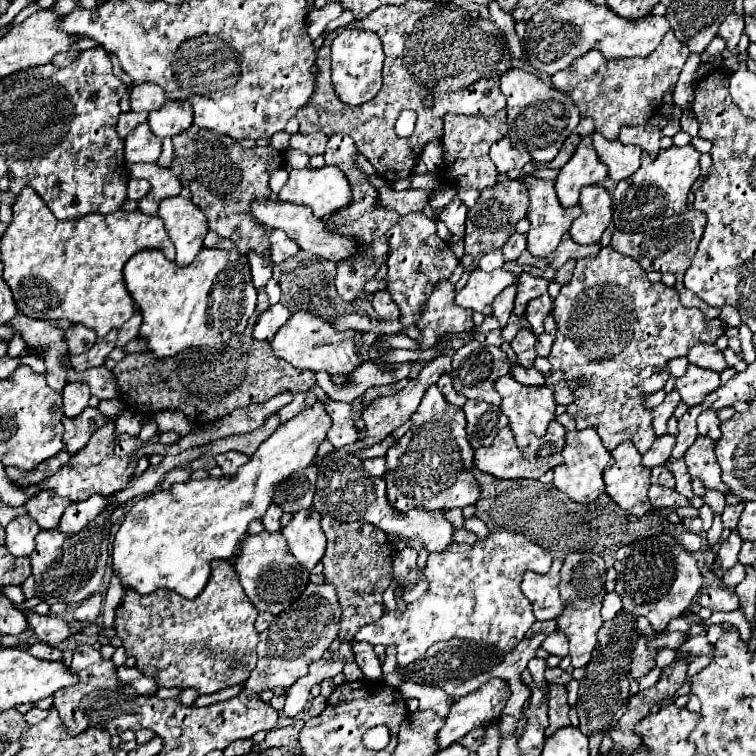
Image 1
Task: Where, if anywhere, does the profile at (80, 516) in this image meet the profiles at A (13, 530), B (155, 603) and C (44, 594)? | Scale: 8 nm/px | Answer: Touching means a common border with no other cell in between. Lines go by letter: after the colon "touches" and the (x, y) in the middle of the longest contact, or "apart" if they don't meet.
A: apart
B: apart
C: touches (85, 526)

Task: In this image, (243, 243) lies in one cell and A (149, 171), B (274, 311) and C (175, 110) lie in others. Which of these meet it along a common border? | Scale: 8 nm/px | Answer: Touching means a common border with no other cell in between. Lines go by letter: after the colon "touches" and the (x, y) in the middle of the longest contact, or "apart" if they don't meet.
A: touches (176, 176)
B: apart
C: touches (182, 131)

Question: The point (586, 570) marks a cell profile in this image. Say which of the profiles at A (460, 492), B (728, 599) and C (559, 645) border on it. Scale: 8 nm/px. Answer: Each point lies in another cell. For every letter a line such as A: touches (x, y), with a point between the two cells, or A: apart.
A: apart
B: apart
C: touches (566, 638)

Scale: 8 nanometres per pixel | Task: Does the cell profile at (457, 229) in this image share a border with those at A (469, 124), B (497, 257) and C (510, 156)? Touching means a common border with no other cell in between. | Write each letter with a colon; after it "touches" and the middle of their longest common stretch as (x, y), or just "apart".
A: touches (462, 201)
B: apart
C: apart

